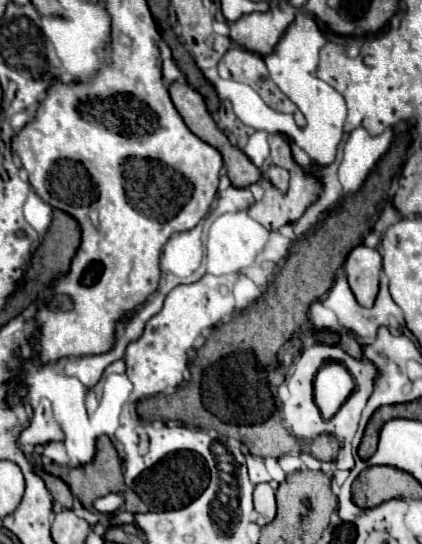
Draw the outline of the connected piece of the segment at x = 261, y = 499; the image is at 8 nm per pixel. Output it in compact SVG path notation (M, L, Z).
M257 484L253 492L255 510L259 514L257 524L265 526L275 518L275 490L269 484Z

